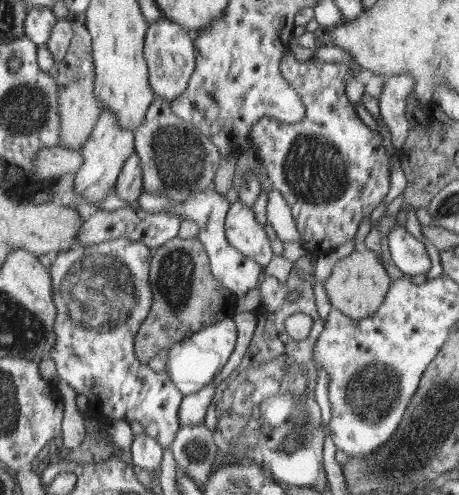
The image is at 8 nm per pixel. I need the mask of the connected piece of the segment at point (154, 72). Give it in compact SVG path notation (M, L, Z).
M166 18L152 22L147 31L147 44L144 52L147 55L147 67L150 69L150 83L156 98L171 102L178 99L187 90L188 82L194 72L195 42L188 36L182 26L173 24Z

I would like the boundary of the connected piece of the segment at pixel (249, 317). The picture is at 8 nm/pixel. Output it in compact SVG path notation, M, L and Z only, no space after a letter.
M237 310L232 314L231 323L236 326L238 331L236 346L234 346L234 350L230 355L228 362L224 365L222 371L211 381L211 383L216 387L228 379L230 374L232 374L234 370L240 365L240 362L242 362L242 358L250 345L251 339L256 329L258 319L255 312L242 312Z

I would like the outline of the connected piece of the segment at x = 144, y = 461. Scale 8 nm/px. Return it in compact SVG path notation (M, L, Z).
M146 432L134 435L133 438L130 448L133 464L148 470L151 478L157 476L161 479L163 448L160 443Z

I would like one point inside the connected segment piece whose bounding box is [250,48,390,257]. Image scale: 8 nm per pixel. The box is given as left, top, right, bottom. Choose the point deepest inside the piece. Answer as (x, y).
(330, 167)

